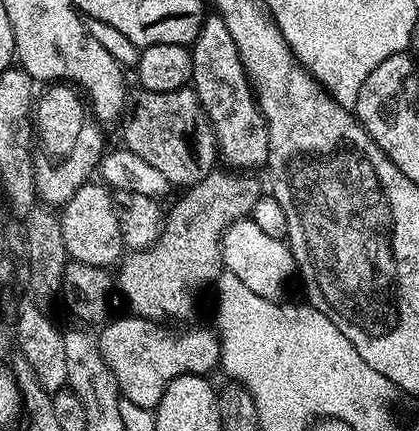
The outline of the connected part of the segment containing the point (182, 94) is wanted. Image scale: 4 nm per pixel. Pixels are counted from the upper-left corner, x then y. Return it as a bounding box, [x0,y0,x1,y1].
[123,86,218,189]

